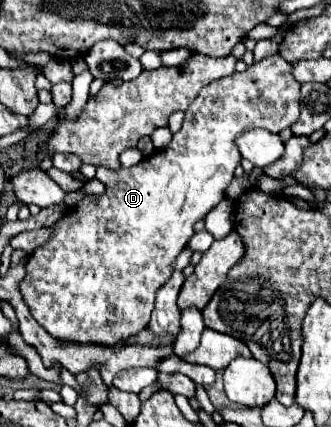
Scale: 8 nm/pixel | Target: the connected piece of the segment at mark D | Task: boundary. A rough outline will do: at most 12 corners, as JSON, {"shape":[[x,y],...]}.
{"shape":[[279,54],[207,84],[169,146],[79,200],[19,284],[57,340],[149,324],[237,138],[299,118]]}

